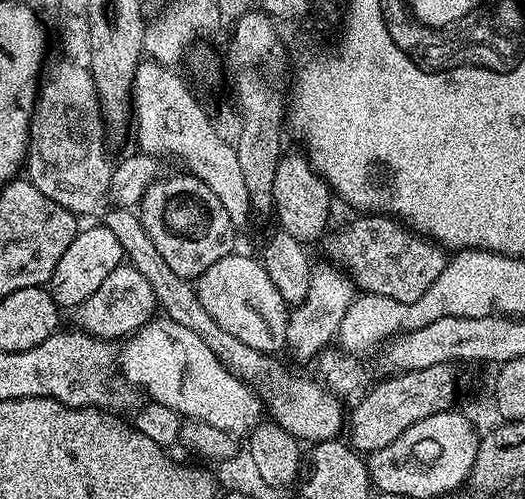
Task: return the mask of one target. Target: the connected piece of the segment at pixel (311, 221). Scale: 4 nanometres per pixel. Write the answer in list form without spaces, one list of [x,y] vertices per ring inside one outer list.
[[[280,157],[277,164],[277,176],[273,176],[273,192],[271,193],[273,214],[279,217],[278,229],[289,232],[293,240],[310,244],[323,233],[326,235],[327,221],[331,218],[331,202],[333,191],[321,174],[318,174],[306,157]]]

